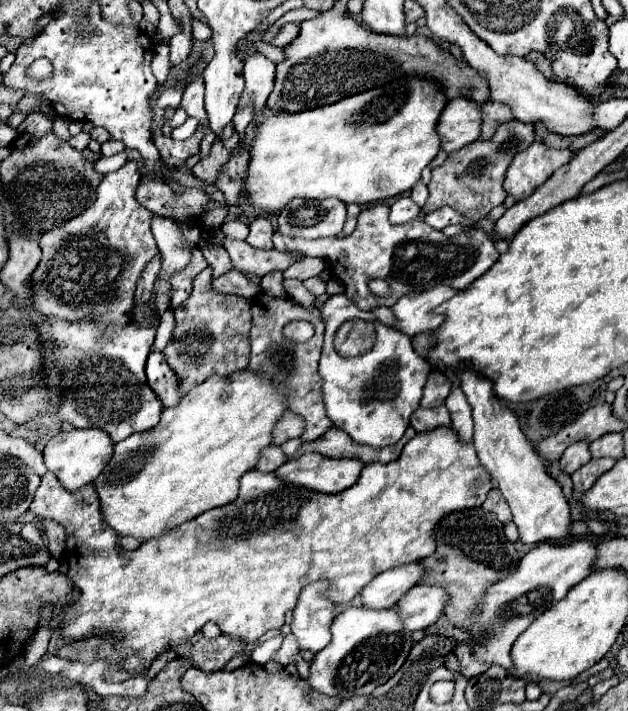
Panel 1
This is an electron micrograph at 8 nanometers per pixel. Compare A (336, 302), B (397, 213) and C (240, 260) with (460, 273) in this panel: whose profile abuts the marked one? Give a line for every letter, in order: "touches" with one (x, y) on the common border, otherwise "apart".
A: touches (355, 304)
B: touches (397, 224)
C: touches (281, 250)

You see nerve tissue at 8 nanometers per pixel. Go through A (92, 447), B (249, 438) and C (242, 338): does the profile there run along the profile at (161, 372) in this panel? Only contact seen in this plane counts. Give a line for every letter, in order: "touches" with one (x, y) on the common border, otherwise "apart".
A: apart
B: touches (177, 404)
C: touches (173, 371)

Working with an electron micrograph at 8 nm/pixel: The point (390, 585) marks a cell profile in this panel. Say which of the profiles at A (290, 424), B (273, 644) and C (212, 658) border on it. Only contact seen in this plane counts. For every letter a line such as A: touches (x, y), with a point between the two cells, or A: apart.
A: apart
B: apart
C: apart

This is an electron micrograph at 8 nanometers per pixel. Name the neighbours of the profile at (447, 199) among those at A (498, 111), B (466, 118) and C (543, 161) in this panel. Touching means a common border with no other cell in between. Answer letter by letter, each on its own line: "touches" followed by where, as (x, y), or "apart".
A: touches (496, 129)
B: touches (464, 145)
C: touches (511, 162)

